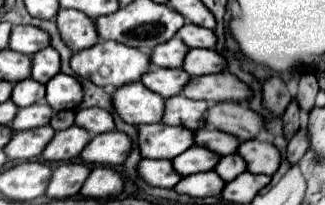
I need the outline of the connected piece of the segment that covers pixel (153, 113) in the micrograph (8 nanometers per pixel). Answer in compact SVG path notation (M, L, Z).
M132 82L128 86L118 88L112 100L114 100L114 110L128 124L154 124L154 122L160 122L164 116L164 98L148 90L142 82Z

